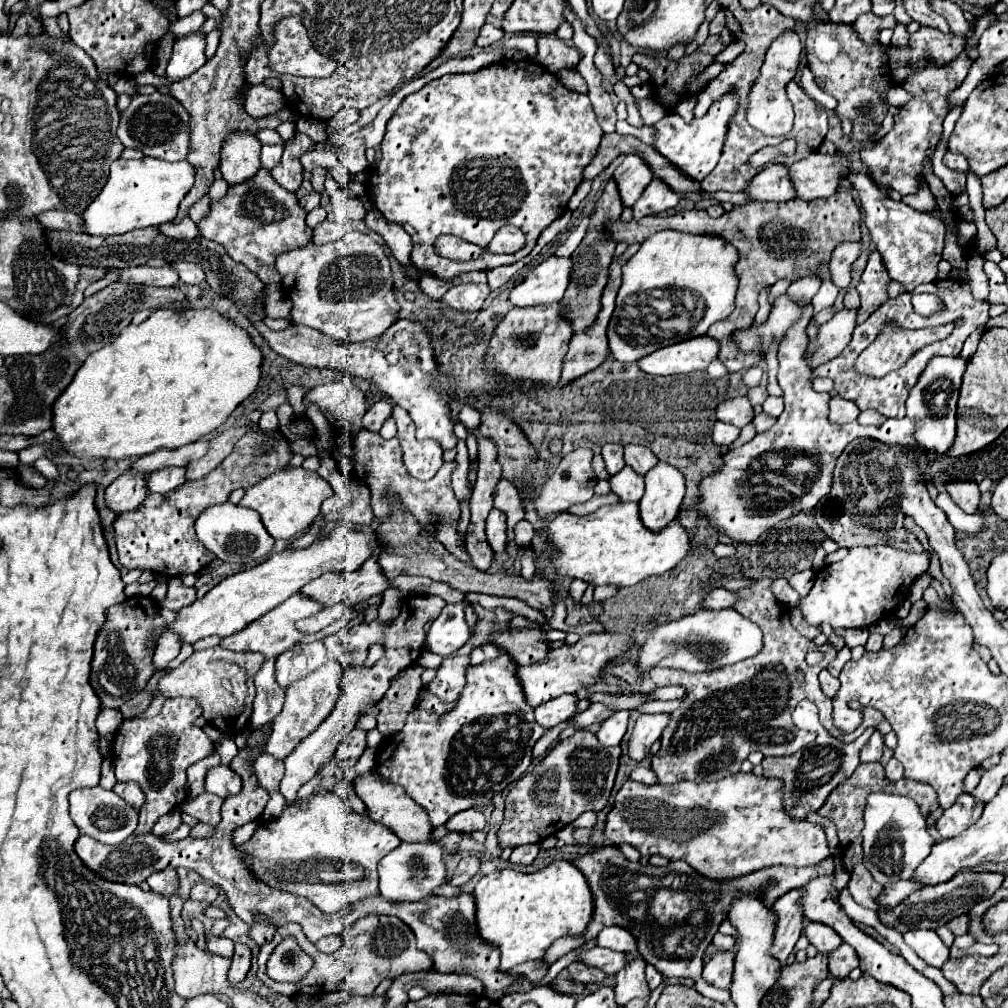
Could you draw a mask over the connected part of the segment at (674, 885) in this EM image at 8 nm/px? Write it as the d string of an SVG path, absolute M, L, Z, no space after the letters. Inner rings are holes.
M614 844L594 846L592 852L576 856L574 864L584 870L584 874L588 874L588 884L592 886L592 894L596 898L596 914L584 938L560 938L560 942L554 942L552 950L548 950L548 956L544 956L542 962L556 962L566 952L598 936L598 932L606 926L628 926L628 930L632 930L636 938L640 938L638 950L640 954L644 954L644 958L648 958L648 964L656 966L668 978L692 978L700 994L718 1002L728 1002L730 990L708 986L704 980L700 980L700 970L704 950L712 942L712 936L718 932L720 922L726 918L728 902L732 902L732 896L740 894L740 890L752 890L752 886L760 886L764 888L768 906L772 906L774 900L788 890L800 888L818 876L832 876L834 872L832 856L828 856L824 862L808 868L770 866L738 878L736 882L708 882L706 878L700 878L700 874L696 874L686 862L670 862L668 868L656 868L652 864L630 864ZM668 878L670 884L664 882Z

